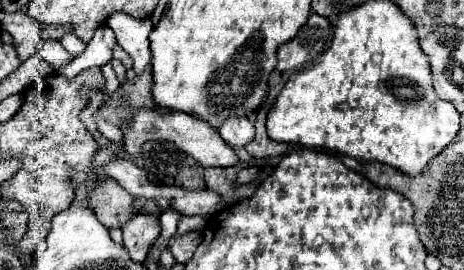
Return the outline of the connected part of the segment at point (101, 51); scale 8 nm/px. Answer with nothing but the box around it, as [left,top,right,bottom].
[56,26,114,80]

